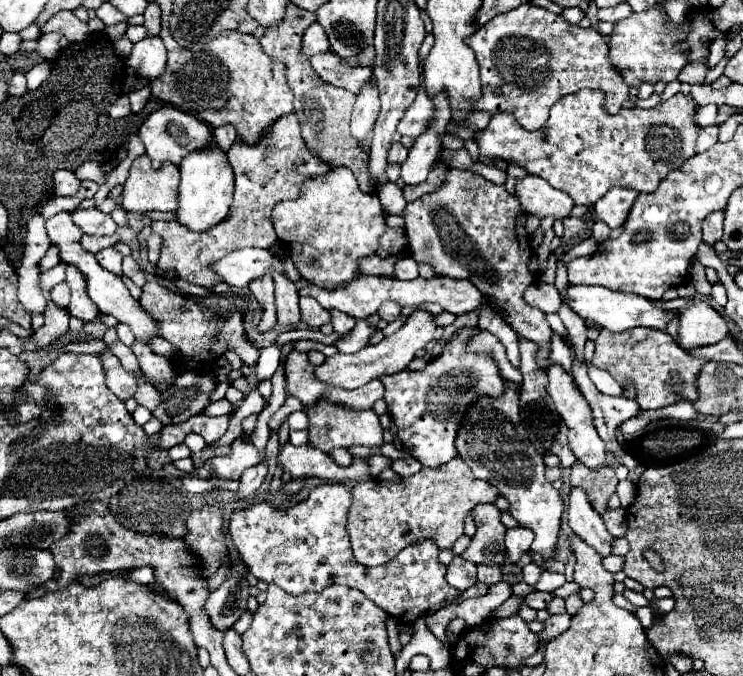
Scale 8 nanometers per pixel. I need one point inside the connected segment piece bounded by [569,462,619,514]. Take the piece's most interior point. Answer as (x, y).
(599, 484)

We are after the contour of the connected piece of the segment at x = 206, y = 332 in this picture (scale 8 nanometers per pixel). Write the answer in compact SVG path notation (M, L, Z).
M147 280L143 286L143 296L141 296L141 306L161 324L159 336L169 340L175 348L181 352L181 360L185 362L205 362L205 360L215 360L219 358L225 350L235 350L245 364L255 364L259 358L259 348L251 346L245 340L243 332L243 318L241 310L245 308L245 300L235 300L235 314L229 318L219 318L209 306L203 302L197 302L193 298L181 296L181 292L169 290L167 286L161 286L155 280Z

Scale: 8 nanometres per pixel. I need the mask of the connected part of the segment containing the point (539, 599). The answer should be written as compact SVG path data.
M534 591L526 595L525 604L531 606L531 608L535 608L535 610L541 610L541 608L547 608L553 598L555 596L552 593Z

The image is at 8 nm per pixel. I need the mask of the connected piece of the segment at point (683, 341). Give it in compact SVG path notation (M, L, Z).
M707 302L691 304L681 312L679 320L679 346L695 348L713 344L713 340L723 340L727 336L727 324L723 316L711 308Z

